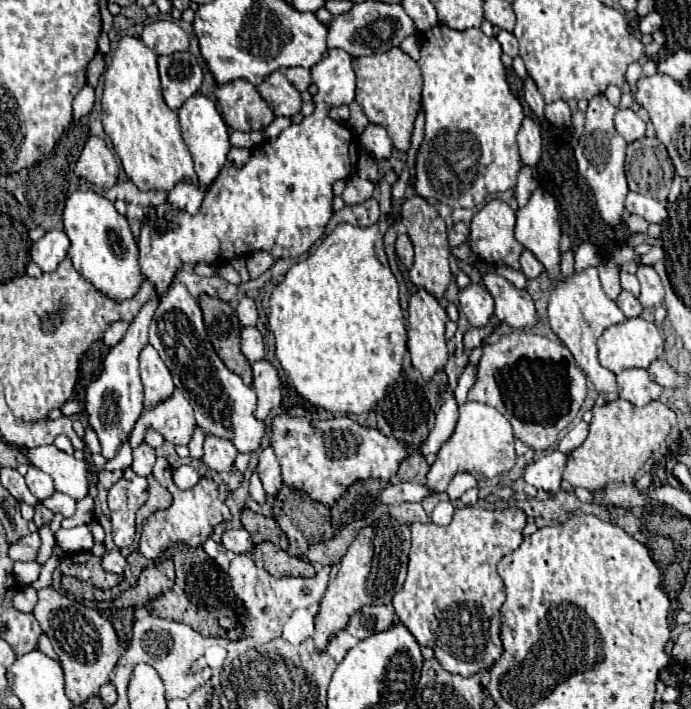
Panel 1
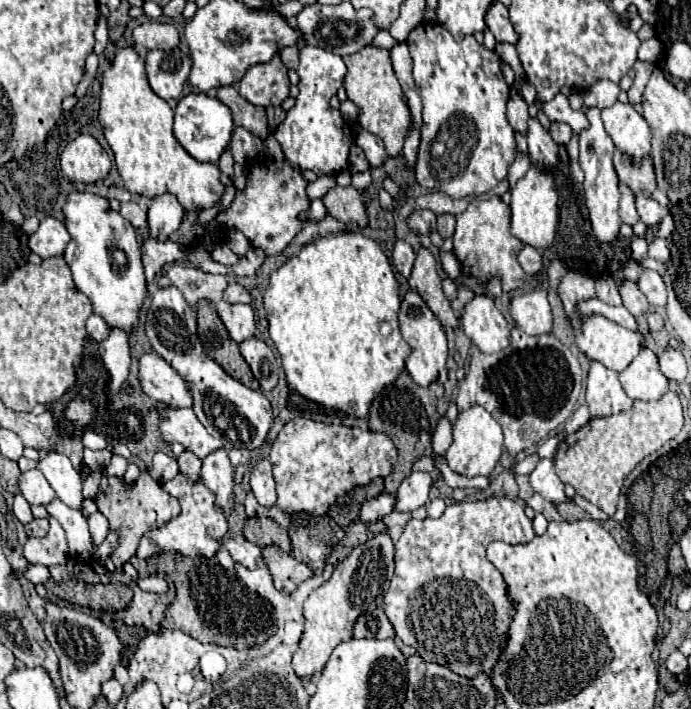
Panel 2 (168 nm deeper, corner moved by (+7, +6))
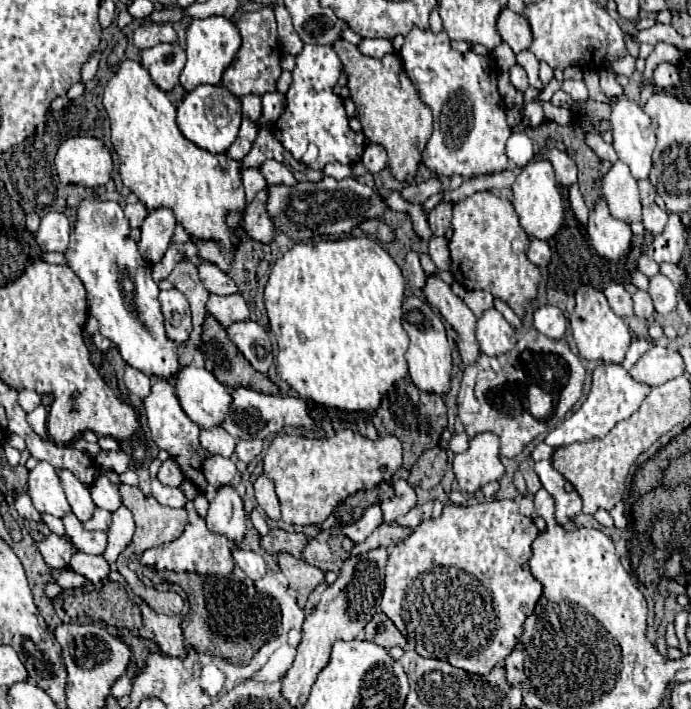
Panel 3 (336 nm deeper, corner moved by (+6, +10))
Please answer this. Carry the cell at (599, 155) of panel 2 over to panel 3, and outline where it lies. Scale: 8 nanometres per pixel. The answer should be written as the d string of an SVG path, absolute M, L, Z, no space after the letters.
M600 196L594 210L590 210L588 238L600 256L608 260L618 260L628 252L632 232L626 222L610 216L610 210L606 208L606 200L602 200Z

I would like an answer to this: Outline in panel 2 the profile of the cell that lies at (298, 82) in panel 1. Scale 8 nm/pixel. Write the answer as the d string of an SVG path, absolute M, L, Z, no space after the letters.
M297 44L283 48L279 54L281 54L281 60L287 68L297 68L297 64L299 64L299 46Z

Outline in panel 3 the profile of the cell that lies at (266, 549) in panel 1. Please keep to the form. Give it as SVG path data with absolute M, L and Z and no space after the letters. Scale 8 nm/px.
M288 552L276 554L278 566L282 574L288 578L288 586L296 592L296 602L304 606L308 592L324 582L324 572L320 568L314 568L312 564L304 562L302 558L294 558Z

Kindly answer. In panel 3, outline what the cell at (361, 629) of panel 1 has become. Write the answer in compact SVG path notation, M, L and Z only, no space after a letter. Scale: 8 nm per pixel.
M382 612L372 616L372 620L364 628L364 634L366 640L382 648L392 648L392 646L406 648L406 638L398 632L398 628L394 628L394 624L390 624L390 620L386 620L386 616L382 616Z

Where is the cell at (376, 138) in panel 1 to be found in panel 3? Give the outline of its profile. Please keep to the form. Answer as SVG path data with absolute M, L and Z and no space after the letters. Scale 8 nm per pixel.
M368 144L366 150L364 150L364 156L362 156L362 162L364 162L368 172L372 172L372 174L380 172L386 166L386 150L384 150L384 146Z

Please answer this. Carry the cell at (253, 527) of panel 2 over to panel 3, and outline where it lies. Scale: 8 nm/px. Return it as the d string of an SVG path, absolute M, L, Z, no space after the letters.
M272 528L266 536L260 538L260 546L268 554L278 554L278 552L290 552L294 558L300 558L302 548L306 546L306 536L298 532L286 532L280 528Z

